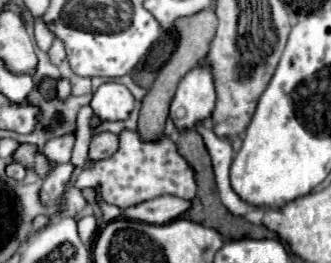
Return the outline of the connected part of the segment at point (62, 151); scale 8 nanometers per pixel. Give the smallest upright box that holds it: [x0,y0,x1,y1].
[44,134,74,164]

